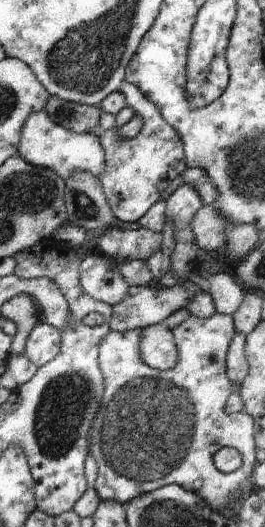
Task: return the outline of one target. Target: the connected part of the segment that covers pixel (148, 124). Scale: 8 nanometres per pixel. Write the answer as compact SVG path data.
M123 83L121 93L126 97L127 106L133 109L135 115L141 117L143 129L131 139L119 139L117 128L105 131L98 124L89 131L89 135L99 137L99 143L105 150L105 171L97 175L105 199L109 203L115 219L123 222L138 222L154 203L161 200L163 190L169 181L182 175L186 163L183 151L183 141L179 134L161 117L159 109L141 93L132 83Z

